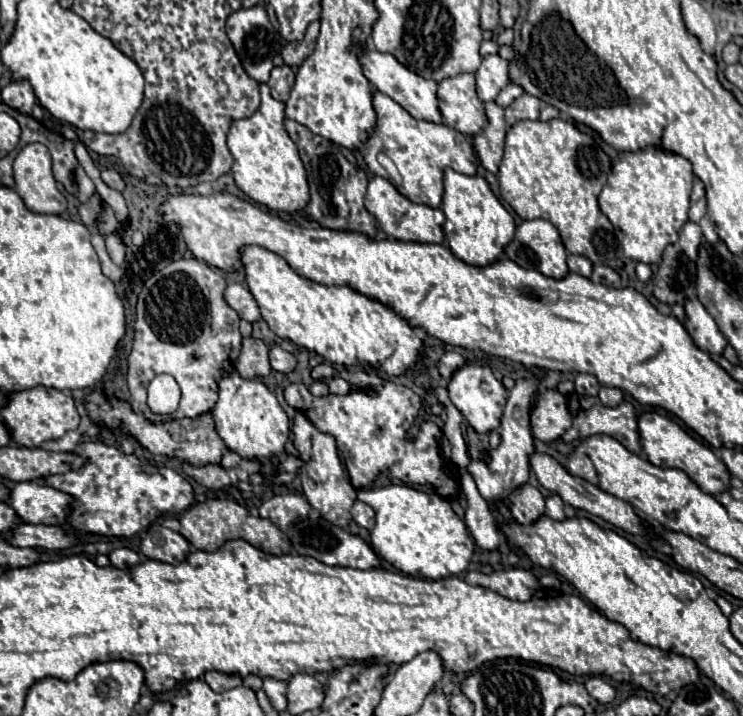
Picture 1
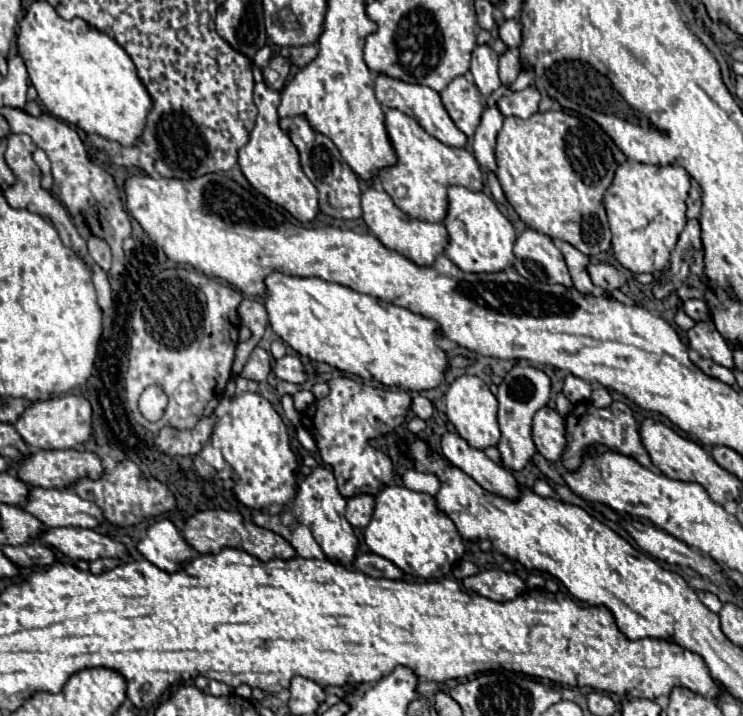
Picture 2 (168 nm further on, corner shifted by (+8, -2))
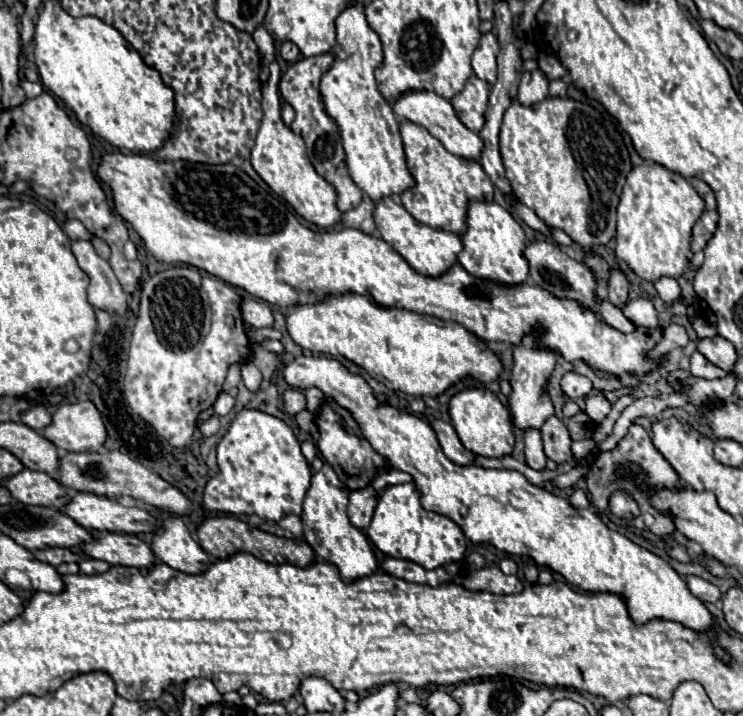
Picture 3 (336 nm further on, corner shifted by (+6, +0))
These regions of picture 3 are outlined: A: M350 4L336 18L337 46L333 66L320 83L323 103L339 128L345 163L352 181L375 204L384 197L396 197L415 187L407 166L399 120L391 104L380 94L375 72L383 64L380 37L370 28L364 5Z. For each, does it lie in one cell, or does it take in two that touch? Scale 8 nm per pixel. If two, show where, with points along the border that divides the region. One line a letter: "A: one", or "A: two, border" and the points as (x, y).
A: one

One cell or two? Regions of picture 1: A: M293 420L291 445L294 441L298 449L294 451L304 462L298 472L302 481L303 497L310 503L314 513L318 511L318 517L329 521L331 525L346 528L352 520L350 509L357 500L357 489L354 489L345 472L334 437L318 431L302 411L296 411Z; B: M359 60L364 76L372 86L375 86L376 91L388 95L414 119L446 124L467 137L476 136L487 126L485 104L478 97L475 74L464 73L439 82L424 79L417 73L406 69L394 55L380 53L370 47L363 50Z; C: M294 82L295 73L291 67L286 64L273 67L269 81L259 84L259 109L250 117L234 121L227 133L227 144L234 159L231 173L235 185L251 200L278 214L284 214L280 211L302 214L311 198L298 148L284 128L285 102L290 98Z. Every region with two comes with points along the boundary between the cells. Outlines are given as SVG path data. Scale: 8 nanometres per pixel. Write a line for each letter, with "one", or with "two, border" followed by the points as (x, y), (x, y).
A: one
B: two, border (438, 82), (436, 95), (439, 112), (444, 123)
C: two, border (267, 83), (270, 93), (275, 98), (284, 102)

